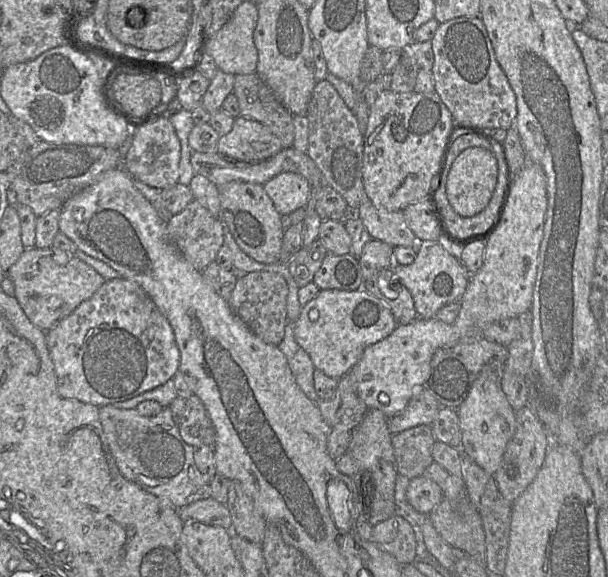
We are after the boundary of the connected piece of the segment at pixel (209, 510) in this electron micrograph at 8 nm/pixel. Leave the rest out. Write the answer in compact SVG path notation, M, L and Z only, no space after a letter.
M211 497L181 507L178 513L183 522L192 519L206 525L219 526L228 531L231 529L231 516L226 505Z

